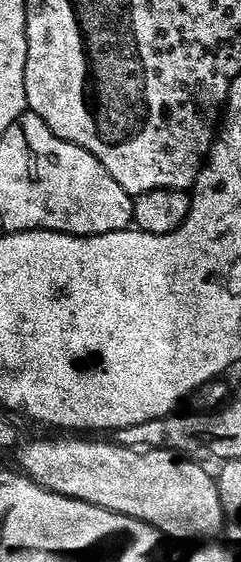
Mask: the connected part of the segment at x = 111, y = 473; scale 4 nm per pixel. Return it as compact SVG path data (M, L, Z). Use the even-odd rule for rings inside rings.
M50 433L47 439L19 442L16 450L18 459L22 462L21 470L49 491L72 495L77 499L143 519L158 528L163 536L206 541L217 536L214 534L222 527L224 512L214 484L214 475L206 472L196 460L185 459L182 456L185 454L169 447L133 447L110 437L91 437L86 433Z

